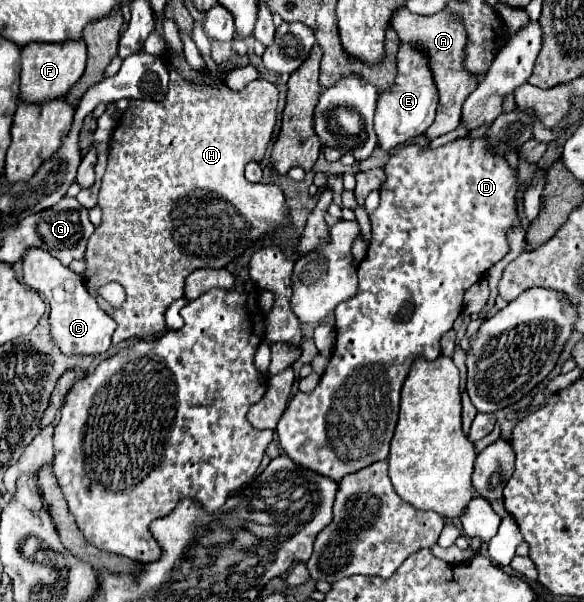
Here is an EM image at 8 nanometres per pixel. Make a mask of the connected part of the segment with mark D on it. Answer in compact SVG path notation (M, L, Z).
M460 138L460 140L454 140L438 150L430 150L430 148L422 148L418 144L410 144L410 146L404 146L400 150L396 150L388 164L384 166L384 172L386 172L386 182L380 190L380 204L378 208L370 214L370 224L372 224L372 242L368 246L368 252L366 252L366 258L360 262L358 266L358 294L346 302L342 302L334 314L336 314L336 346L334 346L334 352L332 352L332 358L330 358L330 364L328 364L328 370L322 374L318 386L304 394L304 392L298 392L286 412L282 414L278 426L276 426L276 432L278 432L278 440L280 440L280 446L282 450L286 452L286 456L296 462L298 466L302 468L308 468L316 474L322 474L322 476L328 476L330 480L334 482L340 482L346 474L352 474L356 470L362 470L374 462L380 462L380 460L386 460L388 458L388 450L390 450L390 440L394 436L394 428L396 428L396 420L398 420L398 410L400 410L400 390L402 390L402 384L412 368L412 362L416 358L426 358L426 360L436 360L440 356L440 338L452 330L456 318L462 314L464 310L464 292L476 284L484 272L496 264L506 252L508 252L508 238L506 238L506 232L508 228L512 228L516 224L516 210L514 210L514 192L516 192L516 182L514 182L514 176L512 176L512 170L508 166L508 162L500 156L494 156L492 150L488 150L484 138Z

